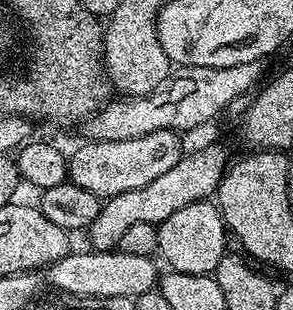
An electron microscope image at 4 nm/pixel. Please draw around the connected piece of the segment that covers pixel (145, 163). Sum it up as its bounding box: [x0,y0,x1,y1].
[68,129,184,199]

